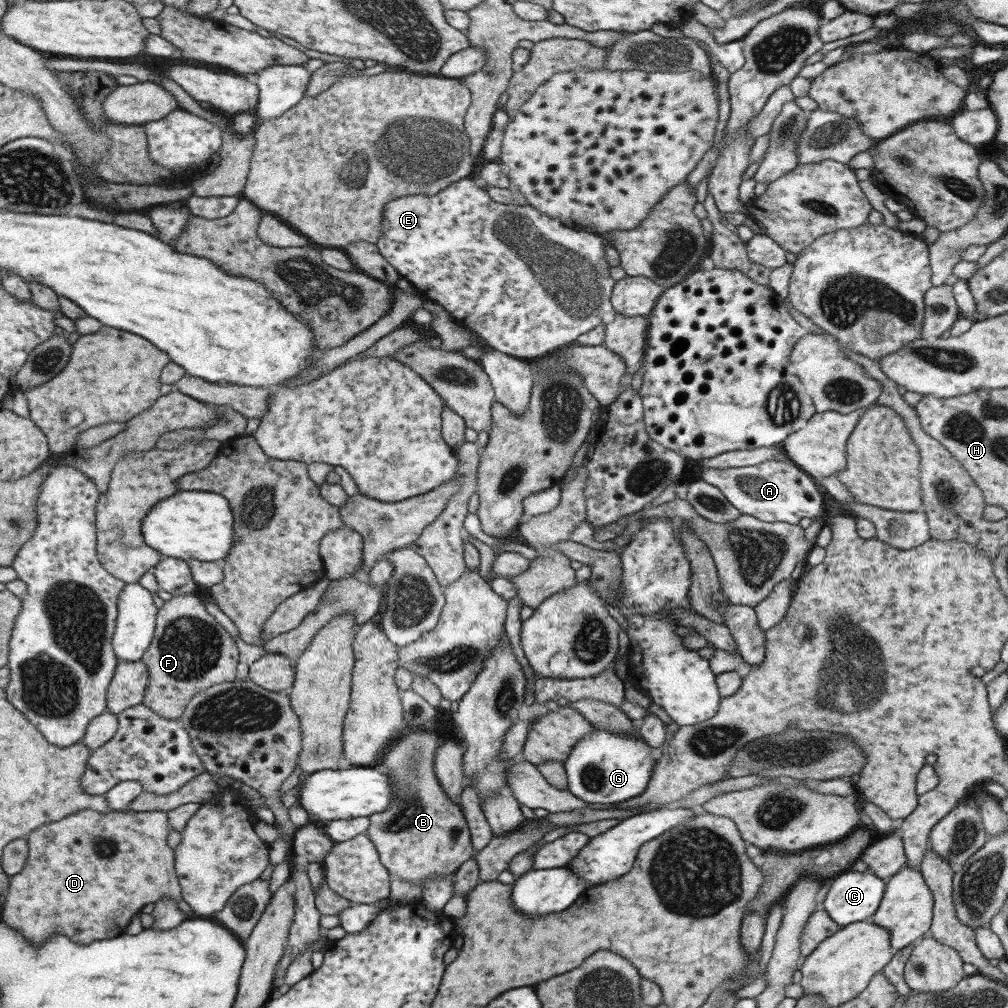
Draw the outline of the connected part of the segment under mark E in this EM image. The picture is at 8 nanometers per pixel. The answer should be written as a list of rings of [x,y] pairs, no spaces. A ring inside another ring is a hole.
[[[460,178],[431,196],[415,195],[390,200],[387,206],[383,207],[382,216],[381,234],[374,245],[378,253],[400,274],[402,284],[413,288],[421,297],[425,296],[437,303],[452,316],[455,322],[475,333],[485,345],[493,350],[524,361],[537,360],[558,349],[566,348],[569,344],[574,344],[574,340],[579,335],[590,331],[598,324],[606,325],[615,316],[616,312],[610,305],[610,294],[615,280],[610,277],[609,266],[603,257],[602,235],[566,228],[529,205],[499,204],[491,200],[483,184],[473,179]]]

